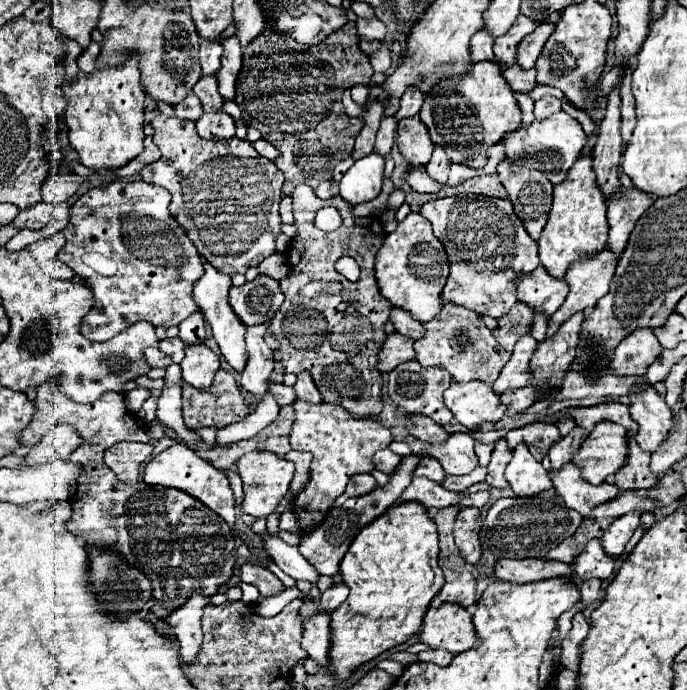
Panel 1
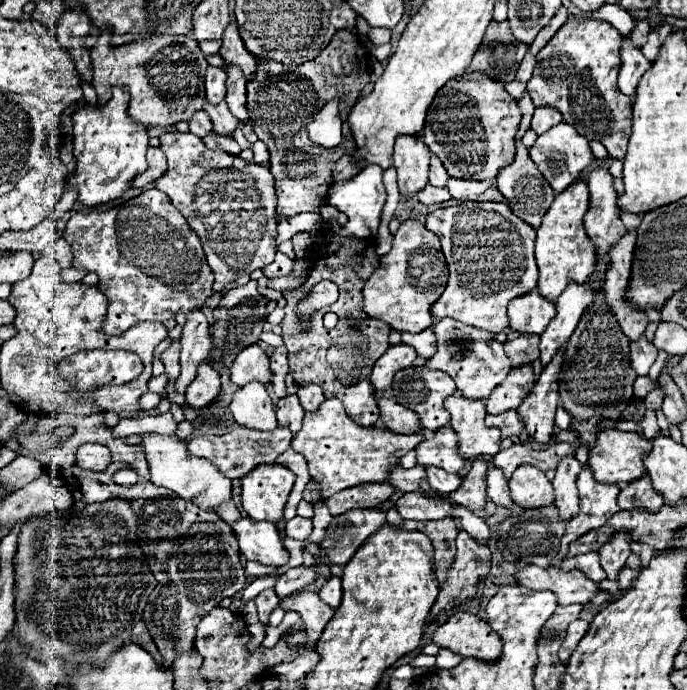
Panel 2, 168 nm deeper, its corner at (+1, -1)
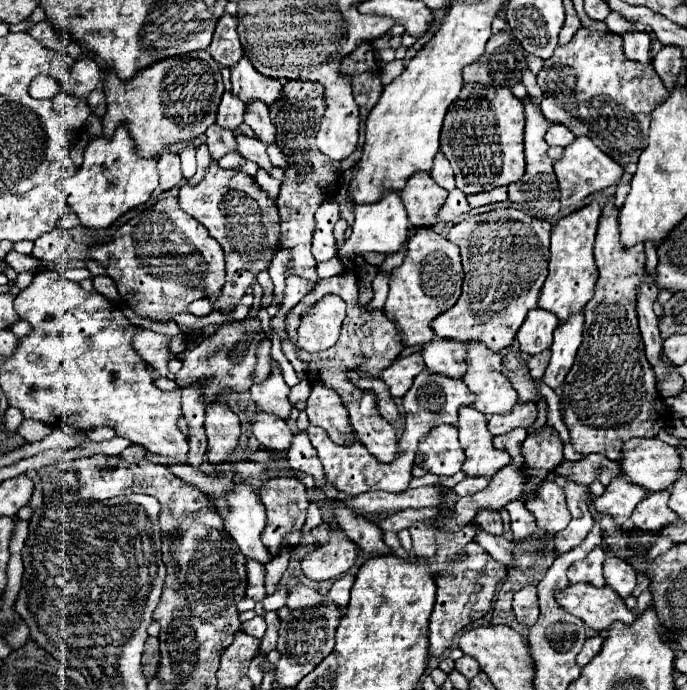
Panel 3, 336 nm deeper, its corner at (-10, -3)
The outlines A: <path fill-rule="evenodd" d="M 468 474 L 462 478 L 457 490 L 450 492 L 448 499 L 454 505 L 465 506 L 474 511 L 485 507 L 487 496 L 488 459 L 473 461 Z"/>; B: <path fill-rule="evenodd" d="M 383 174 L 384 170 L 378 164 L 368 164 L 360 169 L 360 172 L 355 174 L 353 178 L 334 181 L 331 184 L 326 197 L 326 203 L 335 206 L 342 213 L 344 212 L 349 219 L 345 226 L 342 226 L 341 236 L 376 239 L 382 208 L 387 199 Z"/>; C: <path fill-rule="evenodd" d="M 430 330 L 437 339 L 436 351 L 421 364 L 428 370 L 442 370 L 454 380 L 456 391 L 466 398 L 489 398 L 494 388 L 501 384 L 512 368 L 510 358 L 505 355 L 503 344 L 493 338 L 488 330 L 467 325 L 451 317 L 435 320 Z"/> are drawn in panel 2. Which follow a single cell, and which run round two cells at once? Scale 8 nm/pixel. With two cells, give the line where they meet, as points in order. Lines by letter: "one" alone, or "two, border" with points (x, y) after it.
A: one
B: one
C: one

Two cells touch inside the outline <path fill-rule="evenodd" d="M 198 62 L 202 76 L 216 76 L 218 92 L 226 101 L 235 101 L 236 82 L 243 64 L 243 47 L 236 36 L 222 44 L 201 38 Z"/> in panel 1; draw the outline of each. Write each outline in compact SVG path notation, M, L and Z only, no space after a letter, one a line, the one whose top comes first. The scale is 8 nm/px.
M236 36L225 39L221 45L221 67L216 74L218 92L226 101L235 101L236 82L243 64L243 47Z
M201 38L198 62L201 65L202 76L216 76L221 67L222 45L218 40L207 41Z

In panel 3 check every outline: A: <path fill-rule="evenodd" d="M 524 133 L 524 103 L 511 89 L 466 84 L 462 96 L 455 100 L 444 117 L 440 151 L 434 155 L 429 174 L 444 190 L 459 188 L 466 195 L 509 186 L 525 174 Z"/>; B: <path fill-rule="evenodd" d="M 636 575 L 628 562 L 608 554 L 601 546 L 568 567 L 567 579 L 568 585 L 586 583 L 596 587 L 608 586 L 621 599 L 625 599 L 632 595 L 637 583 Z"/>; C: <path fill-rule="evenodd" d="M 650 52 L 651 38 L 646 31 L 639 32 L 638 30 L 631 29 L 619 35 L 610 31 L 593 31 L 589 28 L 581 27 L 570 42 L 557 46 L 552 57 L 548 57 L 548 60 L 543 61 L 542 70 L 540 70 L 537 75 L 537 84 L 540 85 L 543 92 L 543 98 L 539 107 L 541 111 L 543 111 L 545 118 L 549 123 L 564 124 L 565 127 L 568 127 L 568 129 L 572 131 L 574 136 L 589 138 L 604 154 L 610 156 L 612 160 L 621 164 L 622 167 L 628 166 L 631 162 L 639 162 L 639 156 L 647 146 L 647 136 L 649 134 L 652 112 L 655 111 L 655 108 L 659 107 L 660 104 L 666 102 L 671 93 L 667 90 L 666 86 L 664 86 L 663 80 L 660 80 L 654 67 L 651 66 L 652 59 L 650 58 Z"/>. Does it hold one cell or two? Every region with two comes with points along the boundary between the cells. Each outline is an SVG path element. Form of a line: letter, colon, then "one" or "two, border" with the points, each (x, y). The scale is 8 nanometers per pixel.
A: two, border (440, 150), (452, 169), (455, 187)
B: two, border (608, 554), (602, 564), (602, 575), (605, 585)
C: two, border (621, 35), (620, 39), (624, 53), (635, 61), (650, 64)

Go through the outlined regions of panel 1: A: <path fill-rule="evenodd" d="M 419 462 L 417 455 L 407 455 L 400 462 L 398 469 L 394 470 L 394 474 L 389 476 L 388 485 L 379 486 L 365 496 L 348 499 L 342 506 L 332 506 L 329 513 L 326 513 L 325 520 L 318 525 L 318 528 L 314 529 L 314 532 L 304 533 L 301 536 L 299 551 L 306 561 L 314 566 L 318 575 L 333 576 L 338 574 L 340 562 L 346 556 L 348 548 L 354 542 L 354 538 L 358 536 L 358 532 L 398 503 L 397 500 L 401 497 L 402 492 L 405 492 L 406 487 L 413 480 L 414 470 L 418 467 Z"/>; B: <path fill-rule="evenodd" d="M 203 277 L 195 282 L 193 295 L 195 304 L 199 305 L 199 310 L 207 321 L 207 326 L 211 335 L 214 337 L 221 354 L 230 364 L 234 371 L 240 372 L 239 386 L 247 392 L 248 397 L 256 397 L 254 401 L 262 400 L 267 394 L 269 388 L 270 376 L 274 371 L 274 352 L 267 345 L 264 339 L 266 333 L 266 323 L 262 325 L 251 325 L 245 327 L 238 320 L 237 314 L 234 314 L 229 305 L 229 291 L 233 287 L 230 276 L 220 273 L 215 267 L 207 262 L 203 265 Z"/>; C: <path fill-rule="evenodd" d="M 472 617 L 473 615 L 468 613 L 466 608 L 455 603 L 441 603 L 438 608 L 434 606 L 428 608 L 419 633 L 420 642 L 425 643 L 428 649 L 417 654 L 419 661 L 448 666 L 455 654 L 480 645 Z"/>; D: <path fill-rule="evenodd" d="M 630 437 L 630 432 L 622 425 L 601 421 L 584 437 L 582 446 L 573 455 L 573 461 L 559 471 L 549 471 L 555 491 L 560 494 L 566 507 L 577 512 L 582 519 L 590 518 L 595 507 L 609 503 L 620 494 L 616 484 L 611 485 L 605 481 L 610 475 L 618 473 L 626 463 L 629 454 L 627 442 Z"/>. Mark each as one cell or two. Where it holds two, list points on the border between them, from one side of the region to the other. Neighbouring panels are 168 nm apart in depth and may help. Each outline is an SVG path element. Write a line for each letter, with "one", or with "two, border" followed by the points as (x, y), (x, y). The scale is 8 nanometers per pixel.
A: one
B: two, border (247, 328), (244, 336), (246, 364), (240, 372)
C: two, border (428, 648), (443, 648), (454, 654)
D: two, border (571, 462), (581, 472), (581, 476), (592, 484), (604, 482)

